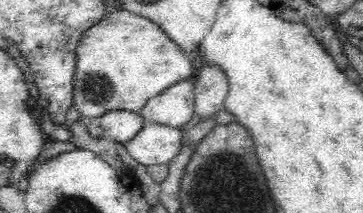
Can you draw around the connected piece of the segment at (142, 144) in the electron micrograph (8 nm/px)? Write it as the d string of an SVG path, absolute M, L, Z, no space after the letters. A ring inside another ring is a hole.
M145 121L142 130L124 145L144 167L169 165L183 148L183 135L179 129Z

